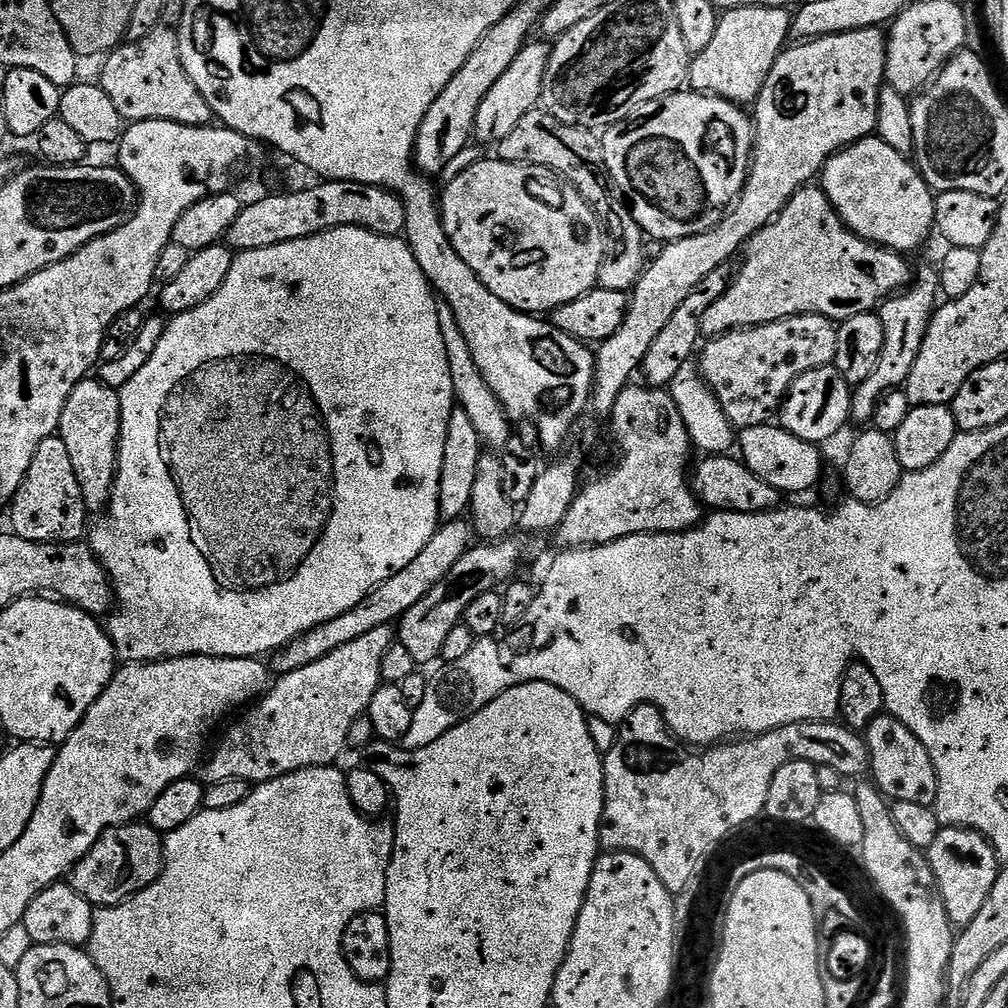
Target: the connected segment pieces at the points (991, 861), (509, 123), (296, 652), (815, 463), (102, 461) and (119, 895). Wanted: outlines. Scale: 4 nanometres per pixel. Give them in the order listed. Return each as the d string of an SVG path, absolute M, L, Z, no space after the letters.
M941 827L938 838L934 838L932 845L926 849L926 855L950 922L953 926L974 922L990 890L994 890L994 882L1000 877L1002 861L992 843L981 832L969 828Z
M535 42L525 44L518 54L518 58L514 58L514 62L510 62L510 70L506 70L506 74L502 74L502 78L498 78L498 82L494 82L490 94L486 94L486 98L482 98L482 106L478 108L474 136L481 145L499 145L500 140L506 138L506 134L513 132L514 126L518 126L518 122L522 122L522 118L526 118L526 114L537 111L542 98L551 53L552 49L548 44L535 44Z
M467 519L441 523L434 538L426 542L422 554L418 554L418 558L414 558L414 562L410 562L406 570L398 570L394 578L379 584L365 600L358 602L358 606L346 610L346 614L338 614L338 618L330 618L330 622L322 622L314 626L298 639L291 640L286 647L277 648L271 653L271 671L277 677L281 677L294 670L302 670L302 666L326 658L331 652L338 650L338 646L346 646L346 642L354 642L354 638L362 638L378 626L395 625L404 617L406 610L410 610L410 606L422 602L422 598L426 598L426 594L430 594L430 590L434 590L434 586L438 586L442 578L450 574L450 570L454 570L454 562L458 562L458 558L462 558L462 554L466 554L473 544L474 533Z
M776 422L750 426L738 436L739 459L743 460L747 468L754 470L754 474L758 474L762 482L770 482L770 486L774 486L782 494L808 492L819 482L820 471L824 468L820 451L817 445L802 438L794 438L794 434L790 434Z
M99 379L84 380L70 394L62 410L58 434L66 442L70 463L82 486L84 506L89 513L103 513L112 498L120 458L120 393L115 388L101 384Z
M133 822L122 824L119 828L110 828L103 832L98 838L98 842L88 853L77 862L76 867L70 873L70 883L86 902L90 902L93 909L113 908L124 901L132 899L142 890L149 888L160 876L160 871L164 868L164 841L161 833L153 830L147 822Z

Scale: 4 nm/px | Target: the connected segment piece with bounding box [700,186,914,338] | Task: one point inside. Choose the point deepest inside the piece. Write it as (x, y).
(806, 261)

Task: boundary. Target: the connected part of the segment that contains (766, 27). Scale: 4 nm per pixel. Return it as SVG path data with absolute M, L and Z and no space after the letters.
M729 8L718 22L718 30L706 50L695 53L688 70L691 91L720 96L731 104L751 105L790 40L793 13L787 8Z

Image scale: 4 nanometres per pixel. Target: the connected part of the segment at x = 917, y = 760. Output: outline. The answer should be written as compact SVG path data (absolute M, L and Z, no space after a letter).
M882 714L870 722L863 738L868 746L871 779L885 798L892 802L915 802L927 808L935 805L938 798L938 774L926 746L914 738L911 730L902 726L898 718Z

